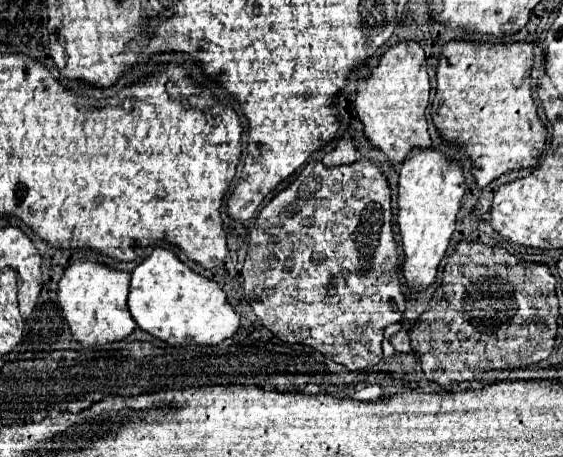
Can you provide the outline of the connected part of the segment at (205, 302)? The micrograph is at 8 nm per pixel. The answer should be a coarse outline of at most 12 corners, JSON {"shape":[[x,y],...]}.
{"shape":[[161,246],[131,272],[129,310],[171,346],[239,328],[221,286]]}

